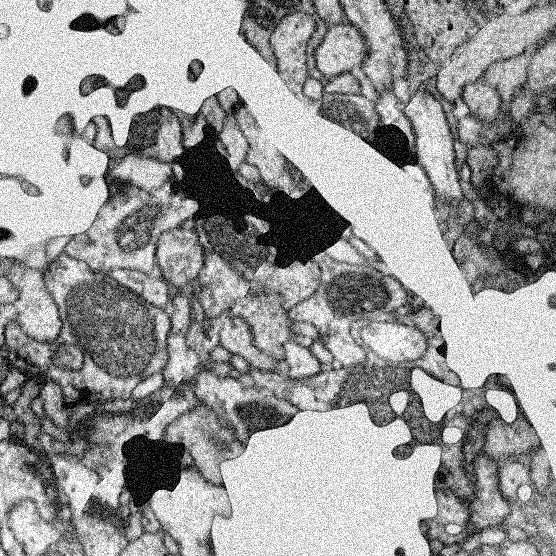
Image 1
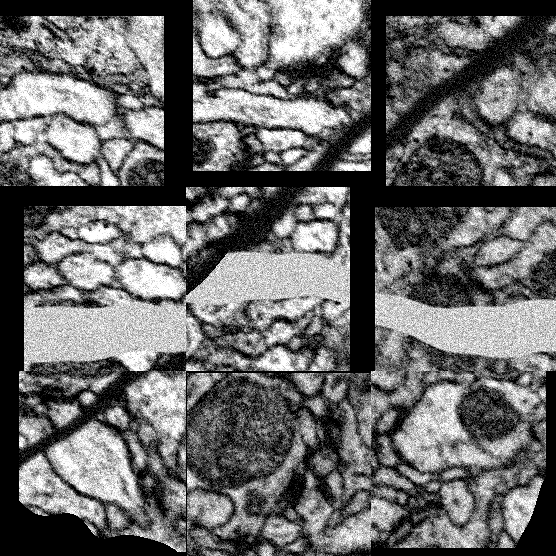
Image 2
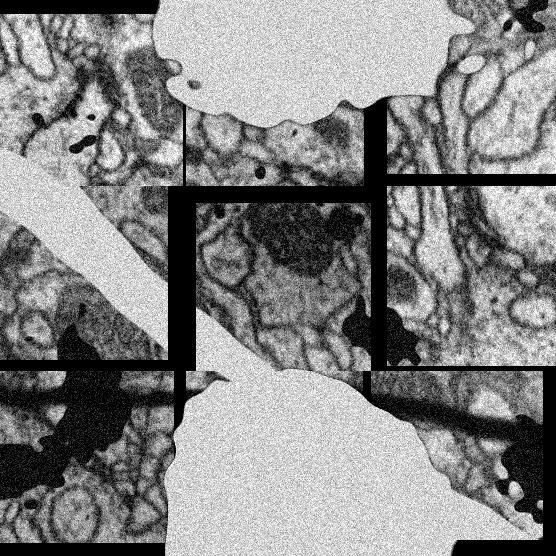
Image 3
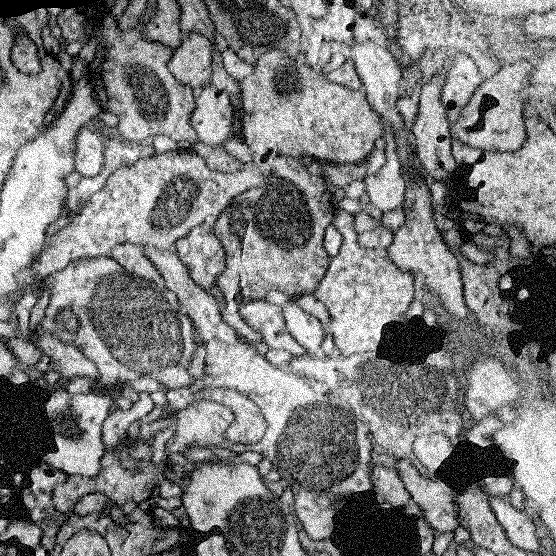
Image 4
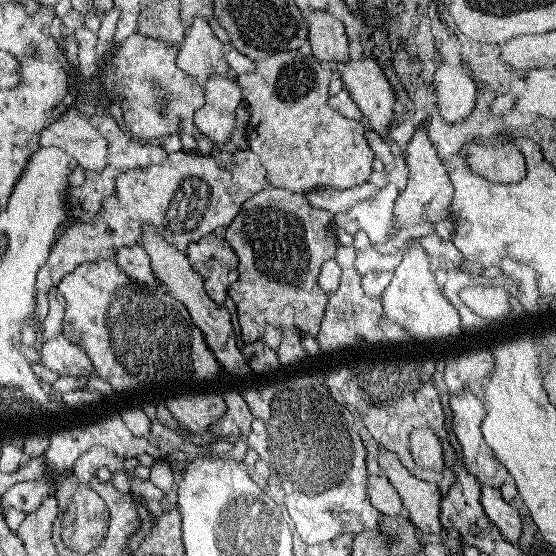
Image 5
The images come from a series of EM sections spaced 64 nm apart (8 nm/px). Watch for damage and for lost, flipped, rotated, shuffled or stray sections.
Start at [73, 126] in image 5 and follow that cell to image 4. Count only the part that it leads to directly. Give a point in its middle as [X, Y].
[88, 149]

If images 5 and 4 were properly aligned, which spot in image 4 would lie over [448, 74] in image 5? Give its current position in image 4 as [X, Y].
[452, 51]

